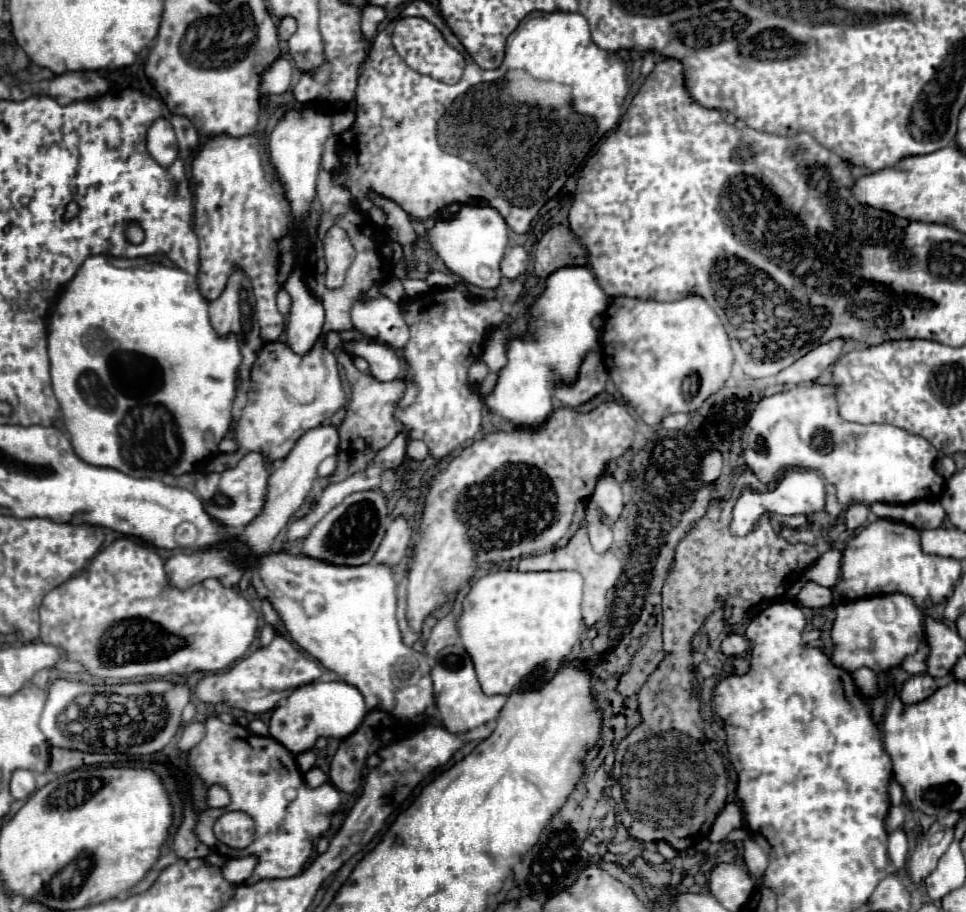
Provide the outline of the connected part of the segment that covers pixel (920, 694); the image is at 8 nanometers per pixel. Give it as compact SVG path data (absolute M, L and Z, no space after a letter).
M916 674L916 676L912 676L910 680L904 682L902 692L900 692L900 700L904 704L916 704L916 702L926 700L936 688L938 686L936 686L936 682L934 682L932 676L928 676L928 674Z

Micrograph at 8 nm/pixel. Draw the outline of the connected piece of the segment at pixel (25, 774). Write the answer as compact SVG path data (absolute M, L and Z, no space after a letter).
M16 770L10 780L10 794L16 800L26 800L36 790L36 776L30 770Z

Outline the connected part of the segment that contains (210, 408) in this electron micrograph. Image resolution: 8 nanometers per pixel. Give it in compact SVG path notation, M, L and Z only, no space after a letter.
M90 256L74 280L68 282L64 294L60 296L54 314L50 316L50 334L48 334L48 356L50 356L50 376L52 390L56 400L60 402L64 414L64 426L70 434L74 452L78 458L86 460L92 466L108 466L116 468L134 478L156 478L162 474L182 476L190 474L198 468L198 464L218 452L220 440L228 434L232 424L232 404L236 398L238 384L238 368L242 364L242 354L238 346L238 338L234 334L218 336L212 328L210 320L206 322L208 302L198 290L198 282L188 272L180 268L164 266L162 263L150 264L142 260L114 258L114 256Z

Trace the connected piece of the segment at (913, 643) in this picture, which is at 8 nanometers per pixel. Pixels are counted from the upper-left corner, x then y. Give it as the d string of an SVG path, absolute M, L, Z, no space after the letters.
M888 594L842 602L836 606L836 620L832 626L834 652L830 660L834 660L838 668L846 668L846 672L854 672L862 666L874 672L886 672L900 666L906 656L912 656L922 644L922 636L924 618L910 596Z

